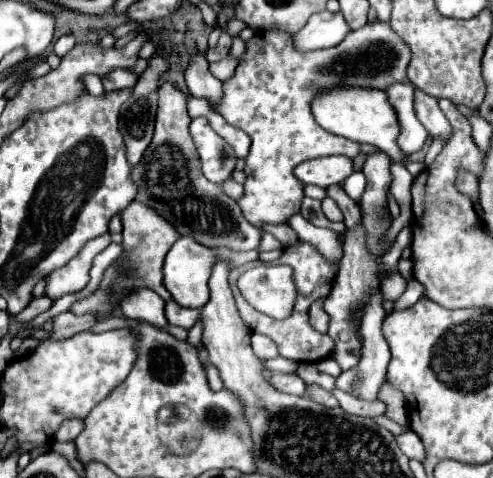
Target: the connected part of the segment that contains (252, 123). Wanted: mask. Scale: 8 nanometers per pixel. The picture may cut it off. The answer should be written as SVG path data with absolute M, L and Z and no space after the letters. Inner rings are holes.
M386 21L366 23L350 31L342 43L316 51L298 51L294 37L280 29L258 31L254 39L246 41L246 51L234 75L222 83L222 97L218 103L212 103L212 111L252 137L244 169L244 197L238 201L250 225L260 229L264 223L286 223L290 215L300 211L304 185L294 175L294 167L302 159L326 155L354 159L360 153L360 143L332 135L314 121L314 95L324 89L348 85L384 91L394 83L406 81L410 59L408 45Z

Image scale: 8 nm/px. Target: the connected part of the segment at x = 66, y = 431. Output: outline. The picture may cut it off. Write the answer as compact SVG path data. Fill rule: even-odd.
M66 421L60 429L58 429L58 433L56 433L56 441L74 441L80 433L82 433L82 429L84 429L84 423L82 421Z

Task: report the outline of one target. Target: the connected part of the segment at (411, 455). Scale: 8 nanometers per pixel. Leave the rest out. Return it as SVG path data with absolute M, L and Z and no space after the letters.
M408 431L408 433L398 435L398 437L396 437L396 443L398 443L400 451L402 451L408 459L418 459L418 461L424 461L426 451L424 451L424 445L422 445L420 437L418 437L414 431Z

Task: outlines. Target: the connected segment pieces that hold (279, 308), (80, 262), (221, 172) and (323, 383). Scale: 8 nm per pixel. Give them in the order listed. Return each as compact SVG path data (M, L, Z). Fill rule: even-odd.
M288 265L254 267L238 279L238 289L255 309L274 319L289 317L296 301L294 273Z
M100 235L96 239L90 239L76 257L72 257L64 267L54 269L48 277L46 277L46 295L56 301L64 295L70 293L78 293L80 289L84 289L90 281L90 267L92 267L92 259L98 251L102 251L106 245L110 243L110 235Z
M206 117L192 119L190 133L194 137L198 155L202 159L204 177L212 183L228 181L238 159L234 149L210 127Z
M300 363L296 374L306 383L306 384L317 384L320 387L332 391L334 389L334 377L326 373L322 373L316 367L316 363Z

